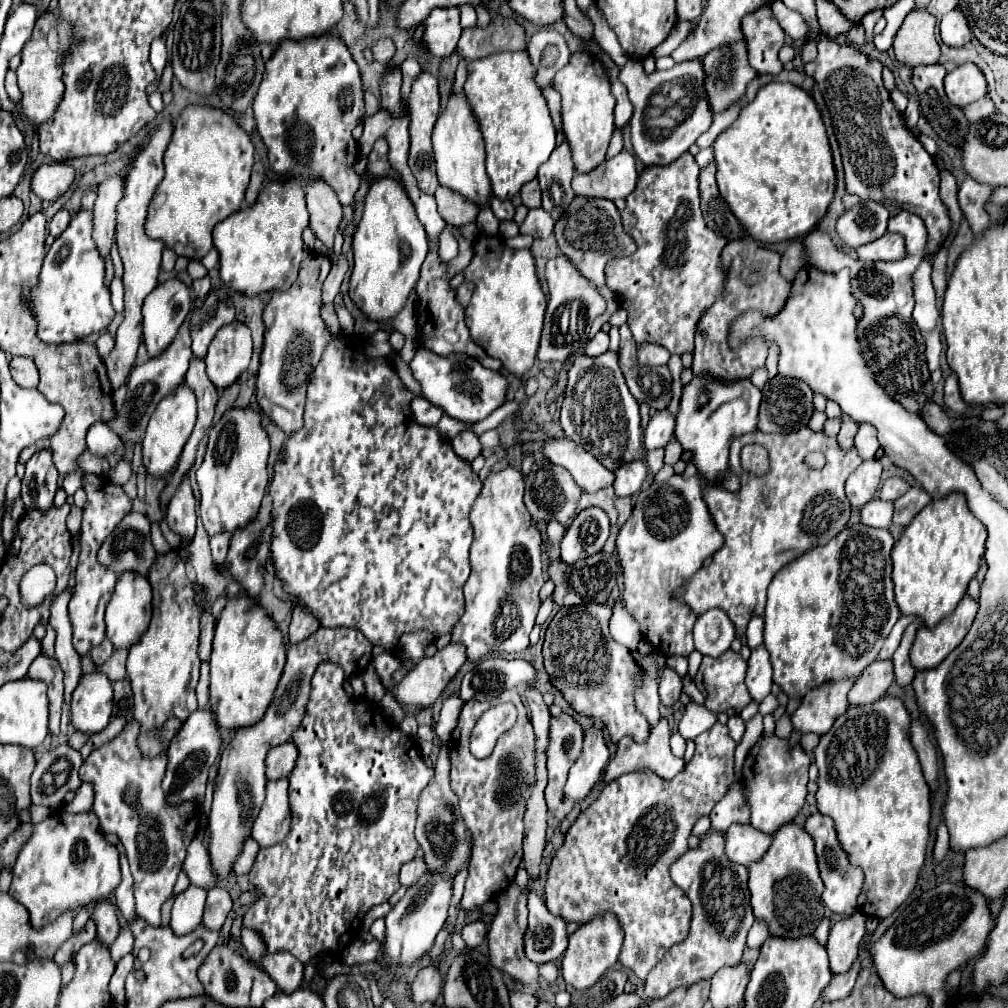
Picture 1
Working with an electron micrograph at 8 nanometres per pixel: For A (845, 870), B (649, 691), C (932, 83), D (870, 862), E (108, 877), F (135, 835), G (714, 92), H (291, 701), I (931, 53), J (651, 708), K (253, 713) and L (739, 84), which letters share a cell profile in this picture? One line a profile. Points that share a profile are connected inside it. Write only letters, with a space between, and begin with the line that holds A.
A
B J
C
D
E
F
G L
H
I
K

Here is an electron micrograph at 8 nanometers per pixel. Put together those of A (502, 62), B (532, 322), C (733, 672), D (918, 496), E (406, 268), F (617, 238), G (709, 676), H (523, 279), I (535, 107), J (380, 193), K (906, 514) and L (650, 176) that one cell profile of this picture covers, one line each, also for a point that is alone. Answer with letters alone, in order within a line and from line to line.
A I
B H
C G
D K
E J
F
L

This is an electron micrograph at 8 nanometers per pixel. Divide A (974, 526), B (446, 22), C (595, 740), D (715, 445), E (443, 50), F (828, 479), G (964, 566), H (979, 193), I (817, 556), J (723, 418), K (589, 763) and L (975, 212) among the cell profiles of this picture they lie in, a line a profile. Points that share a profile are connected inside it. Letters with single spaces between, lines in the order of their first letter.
A G
B E
C K
D J
F
H L
I

